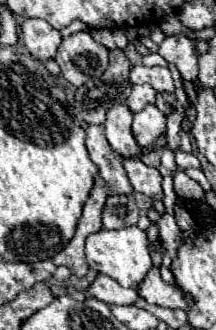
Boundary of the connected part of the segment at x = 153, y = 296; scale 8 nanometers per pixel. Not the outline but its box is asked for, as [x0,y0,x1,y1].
[137,224,193,310]

